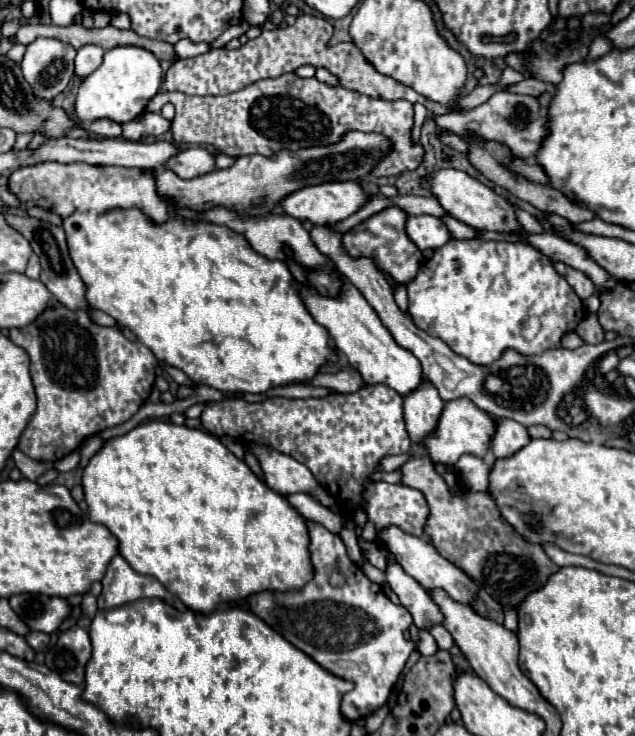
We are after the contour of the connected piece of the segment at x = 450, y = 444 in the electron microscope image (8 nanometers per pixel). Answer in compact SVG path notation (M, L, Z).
M457 398L457 400L445 402L437 428L423 438L421 446L429 454L433 464L437 464L437 462L455 464L459 460L459 456L463 456L463 454L475 454L475 456L483 458L485 444L489 444L489 432L493 432L493 420L489 420L489 414L479 410L471 400Z

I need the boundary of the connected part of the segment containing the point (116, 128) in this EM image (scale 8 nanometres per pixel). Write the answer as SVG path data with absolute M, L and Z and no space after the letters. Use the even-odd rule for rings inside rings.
M101 118L101 120L93 120L91 124L87 124L87 128L103 138L115 138L121 134L121 124L109 120L109 118Z

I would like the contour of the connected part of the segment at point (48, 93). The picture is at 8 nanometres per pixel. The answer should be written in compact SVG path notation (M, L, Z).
M37 38L27 46L21 62L25 80L37 96L53 100L73 78L73 60L77 50L55 38Z

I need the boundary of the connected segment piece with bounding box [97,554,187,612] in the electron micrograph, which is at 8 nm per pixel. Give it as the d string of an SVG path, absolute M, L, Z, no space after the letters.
M119 554L109 562L101 584L103 584L103 590L101 590L101 596L97 598L97 604L103 610L119 608L139 598L161 598L163 602L167 602L179 612L187 610L187 606L181 604L181 600L173 596L157 578L137 574Z

